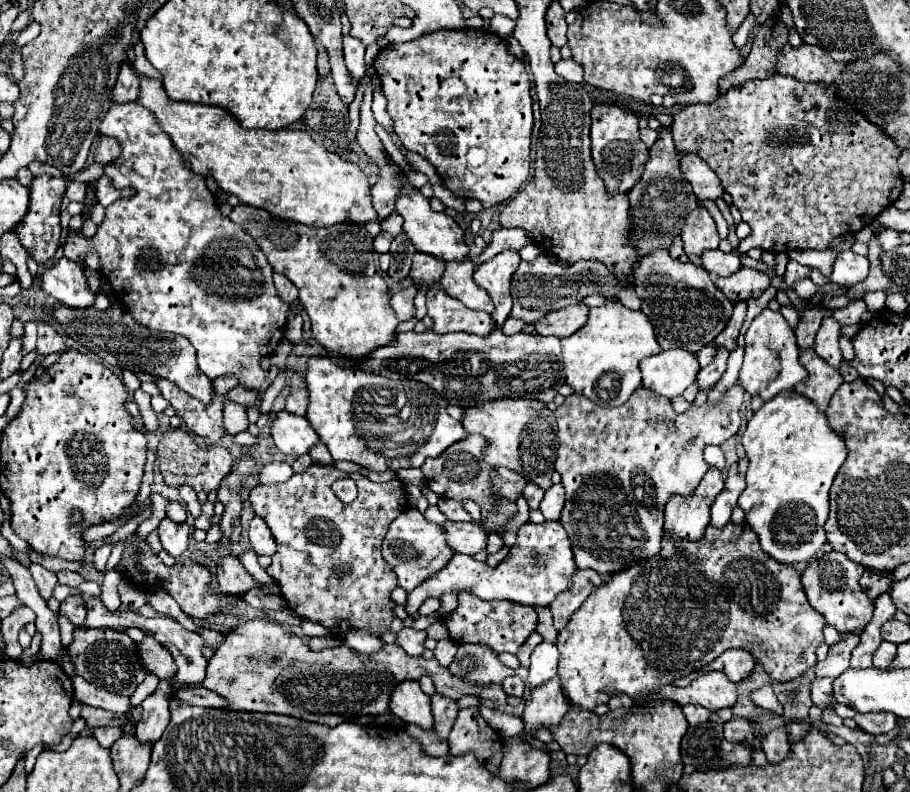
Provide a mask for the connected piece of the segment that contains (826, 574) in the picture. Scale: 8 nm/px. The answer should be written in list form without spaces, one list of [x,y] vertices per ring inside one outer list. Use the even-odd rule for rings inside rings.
[[[830,552],[814,562],[802,574],[802,586],[808,596],[808,602],[814,610],[818,610],[826,622],[836,628],[840,634],[860,634],[866,628],[866,622],[872,618],[874,602],[862,592],[858,584],[864,574],[864,566],[858,566],[846,558],[846,554]]]

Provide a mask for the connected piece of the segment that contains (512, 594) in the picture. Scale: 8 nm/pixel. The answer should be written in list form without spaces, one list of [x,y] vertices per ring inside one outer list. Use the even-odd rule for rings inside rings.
[[[526,522],[518,530],[516,544],[510,548],[510,554],[496,566],[490,568],[486,562],[478,562],[466,554],[454,554],[448,566],[422,582],[422,586],[408,592],[406,610],[412,616],[420,604],[434,596],[440,598],[444,594],[470,592],[482,600],[510,600],[524,606],[550,606],[550,602],[570,588],[570,578],[578,566],[574,564],[570,540],[560,522],[544,522],[532,524]]]

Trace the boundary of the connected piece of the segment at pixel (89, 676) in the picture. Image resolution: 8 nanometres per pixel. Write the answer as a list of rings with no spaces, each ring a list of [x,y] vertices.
[[[78,626],[74,630],[74,640],[68,646],[68,652],[78,670],[78,676],[98,688],[106,688],[112,694],[132,696],[136,686],[146,678],[146,670],[142,666],[142,660],[138,658],[136,642],[124,630]]]

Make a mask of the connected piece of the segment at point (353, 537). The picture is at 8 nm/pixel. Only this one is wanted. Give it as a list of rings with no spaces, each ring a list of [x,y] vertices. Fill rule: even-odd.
[[[312,464],[306,472],[294,474],[286,482],[254,486],[250,490],[250,502],[254,514],[266,520],[278,544],[278,550],[272,556],[272,564],[266,568],[266,572],[278,580],[282,596],[292,612],[296,612],[302,620],[322,624],[332,634],[346,634],[350,630],[362,630],[366,634],[390,632],[390,624],[396,618],[396,602],[390,598],[390,594],[398,586],[398,580],[394,578],[394,570],[390,570],[382,558],[382,538],[386,536],[386,530],[394,518],[398,518],[408,504],[408,494],[400,480],[376,484],[358,472],[348,474],[336,470],[334,466]],[[346,476],[352,476],[358,484],[358,496],[352,504],[340,502],[330,488],[334,480]],[[338,566],[348,566],[348,570],[344,570],[342,576],[336,576]]]

